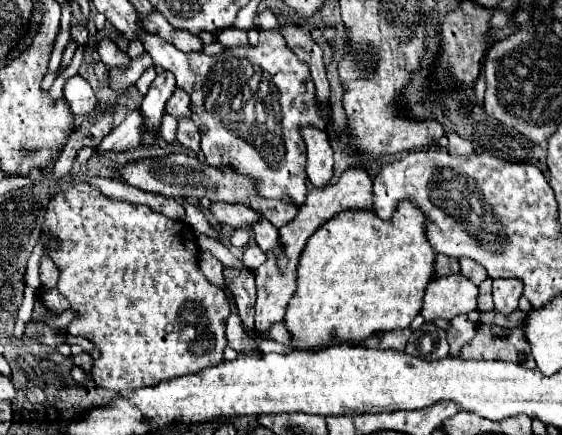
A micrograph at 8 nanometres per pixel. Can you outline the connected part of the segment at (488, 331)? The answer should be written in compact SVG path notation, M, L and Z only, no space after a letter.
M483 325L475 339L461 349L463 359L499 359L513 361L521 367L535 369L529 343L519 327L505 329L499 325Z

